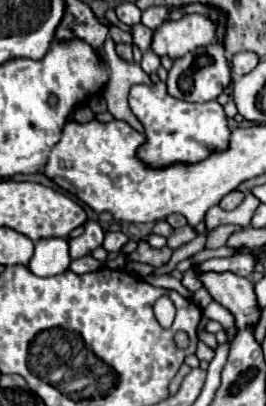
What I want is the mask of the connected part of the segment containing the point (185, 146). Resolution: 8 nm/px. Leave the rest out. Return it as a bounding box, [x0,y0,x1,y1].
[130,81,230,167]

